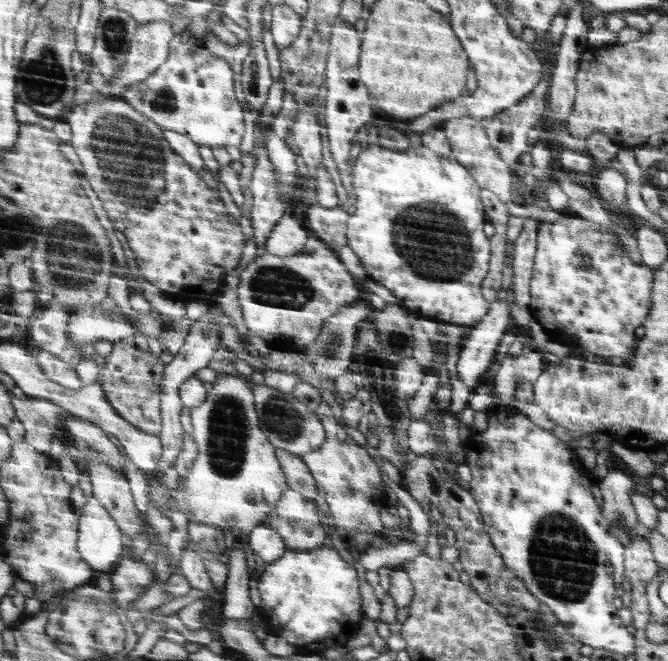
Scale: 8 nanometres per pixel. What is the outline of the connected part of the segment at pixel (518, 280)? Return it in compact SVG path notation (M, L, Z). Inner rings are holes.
M523 218L523 229L514 242L512 290L515 294L516 306L527 309L530 304L529 281L533 269L533 260L537 249L537 232L539 220L534 218Z

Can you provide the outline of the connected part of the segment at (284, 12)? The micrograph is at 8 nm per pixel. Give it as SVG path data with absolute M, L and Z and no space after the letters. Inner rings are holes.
M283 2L271 7L270 34L278 51L292 45L301 29L302 17Z

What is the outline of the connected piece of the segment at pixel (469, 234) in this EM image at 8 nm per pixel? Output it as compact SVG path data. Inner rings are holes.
M369 144L366 149L358 154L356 161L353 162L353 190L356 195L354 208L349 213L346 221L345 235L347 245L352 252L358 256L366 274L374 280L380 282L384 288L388 288L396 298L404 300L404 310L408 312L420 312L420 316L432 318L434 322L452 322L452 324L462 325L464 328L474 326L474 324L484 319L487 312L491 310L490 302L482 296L482 281L488 272L488 258L490 258L490 244L488 238L482 232L484 226L484 206L480 202L480 188L477 180L472 178L471 174L466 172L462 164L458 164L454 158L438 156L432 150L420 146L420 148L408 148L406 152L398 152L382 148L380 145Z

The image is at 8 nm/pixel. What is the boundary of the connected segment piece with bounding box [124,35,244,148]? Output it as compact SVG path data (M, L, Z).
M174 35L170 40L170 54L167 56L168 62L164 61L148 80L138 84L138 92L124 92L124 100L132 104L138 112L144 112L150 120L156 120L160 128L164 130L174 130L178 134L186 134L190 140L196 140L196 144L204 146L239 146L244 134L244 116L242 108L234 96L234 74L224 58L214 56L204 48L201 40L197 43L184 42L179 35Z

